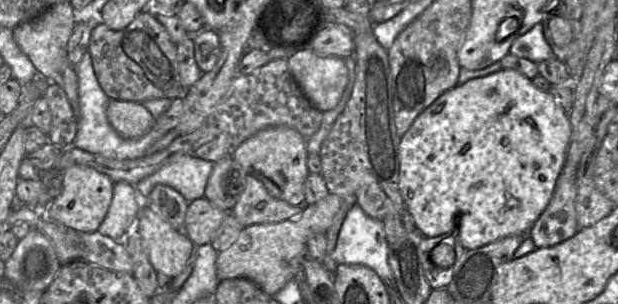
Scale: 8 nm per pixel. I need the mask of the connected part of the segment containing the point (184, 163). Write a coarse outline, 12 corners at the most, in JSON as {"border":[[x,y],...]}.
{"border":[[180,156],[139,181],[146,200],[167,185],[190,203],[204,196],[214,163]]}

